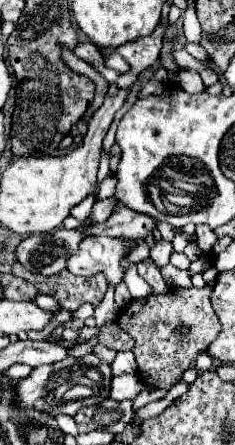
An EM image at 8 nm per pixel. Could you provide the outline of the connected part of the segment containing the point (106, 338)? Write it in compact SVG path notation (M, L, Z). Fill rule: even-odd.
M110 323L110 325L102 325L100 331L98 331L98 343L108 347L108 349L114 349L114 351L128 351L134 347L132 343L132 337L128 337L120 327L118 323Z

